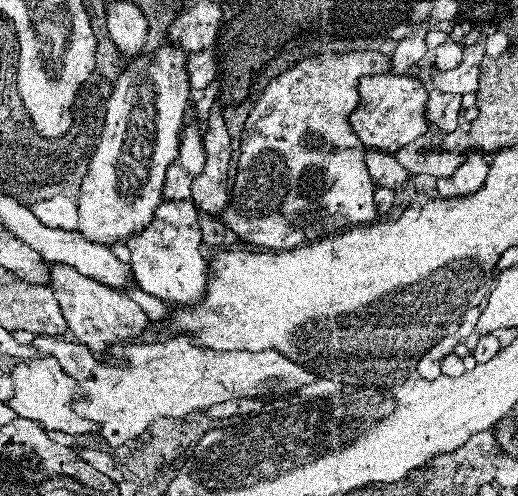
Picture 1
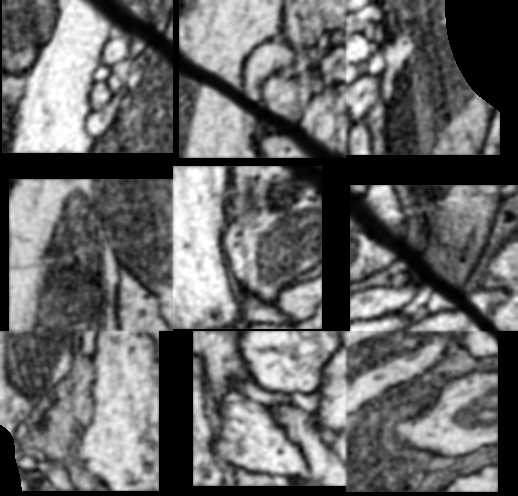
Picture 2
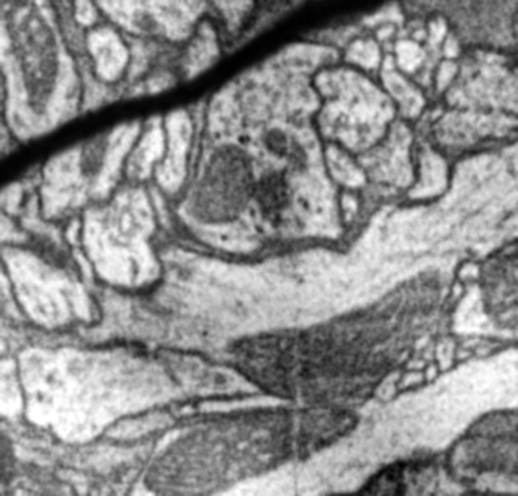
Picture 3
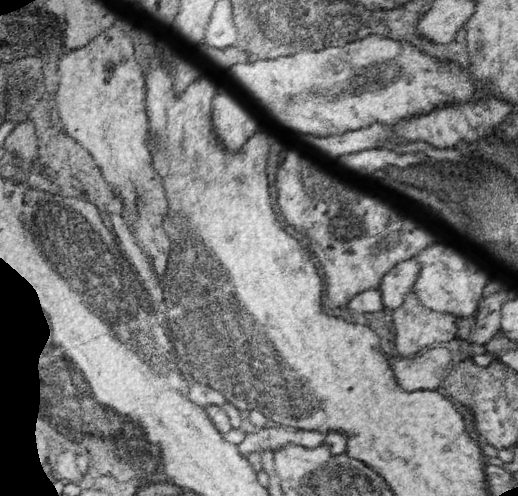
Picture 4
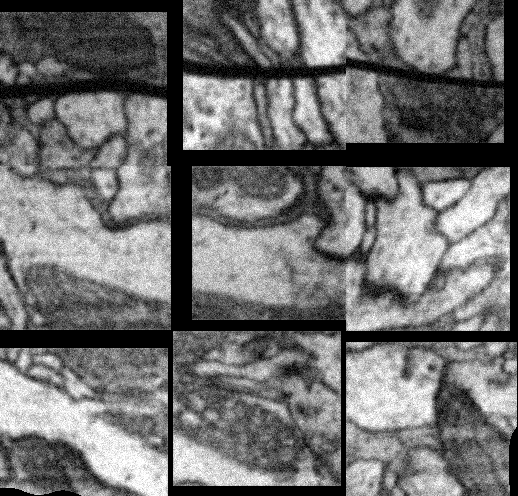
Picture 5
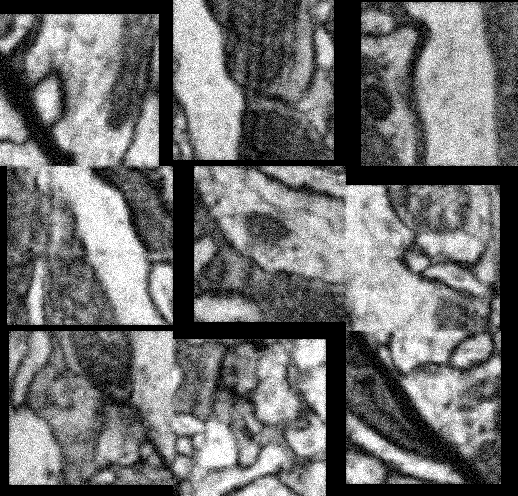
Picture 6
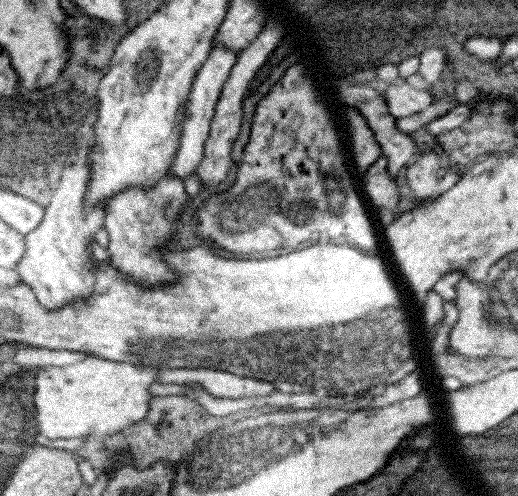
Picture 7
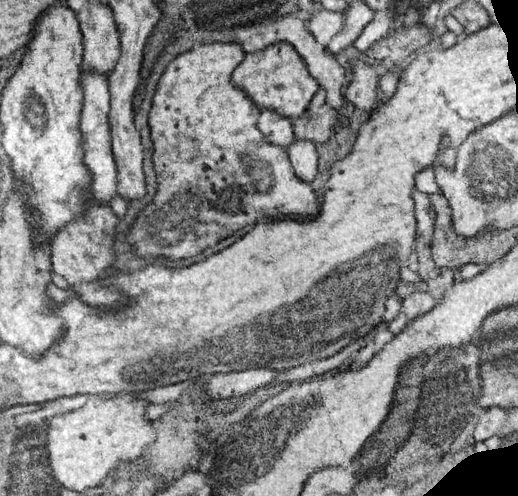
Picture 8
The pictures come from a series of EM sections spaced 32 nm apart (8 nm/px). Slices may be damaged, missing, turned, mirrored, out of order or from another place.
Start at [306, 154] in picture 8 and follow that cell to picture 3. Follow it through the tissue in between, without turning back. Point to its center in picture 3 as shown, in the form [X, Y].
[350, 203]

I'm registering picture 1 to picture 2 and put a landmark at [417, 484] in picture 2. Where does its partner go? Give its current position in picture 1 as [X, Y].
[1, 122]

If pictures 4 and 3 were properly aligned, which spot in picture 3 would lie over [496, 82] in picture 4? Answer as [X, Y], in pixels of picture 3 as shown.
[181, 17]

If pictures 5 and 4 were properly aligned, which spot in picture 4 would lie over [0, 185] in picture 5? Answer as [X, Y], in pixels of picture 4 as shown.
[398, 406]

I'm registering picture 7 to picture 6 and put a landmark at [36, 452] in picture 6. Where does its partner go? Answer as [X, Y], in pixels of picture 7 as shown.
[112, 412]

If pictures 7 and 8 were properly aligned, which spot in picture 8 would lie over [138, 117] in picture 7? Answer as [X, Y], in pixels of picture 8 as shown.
[47, 164]

